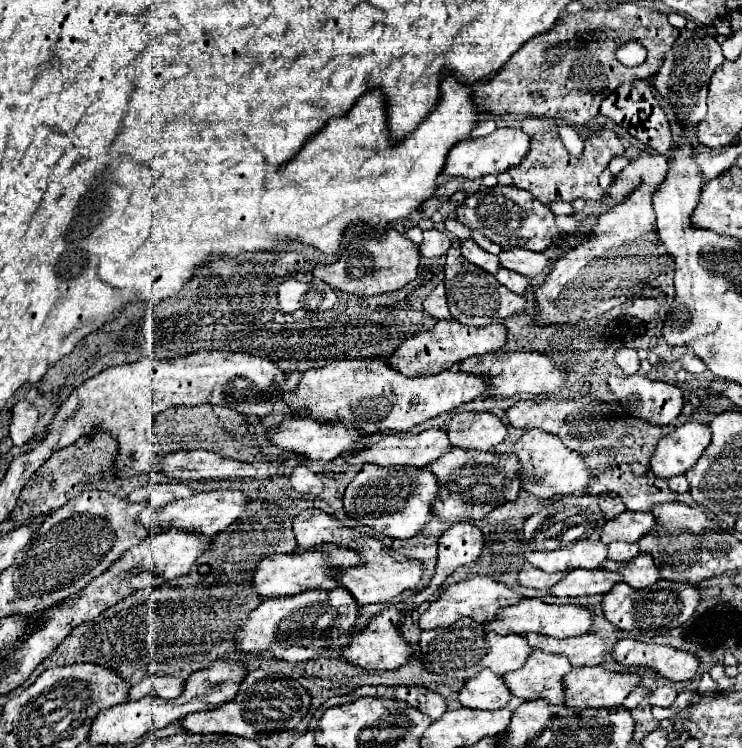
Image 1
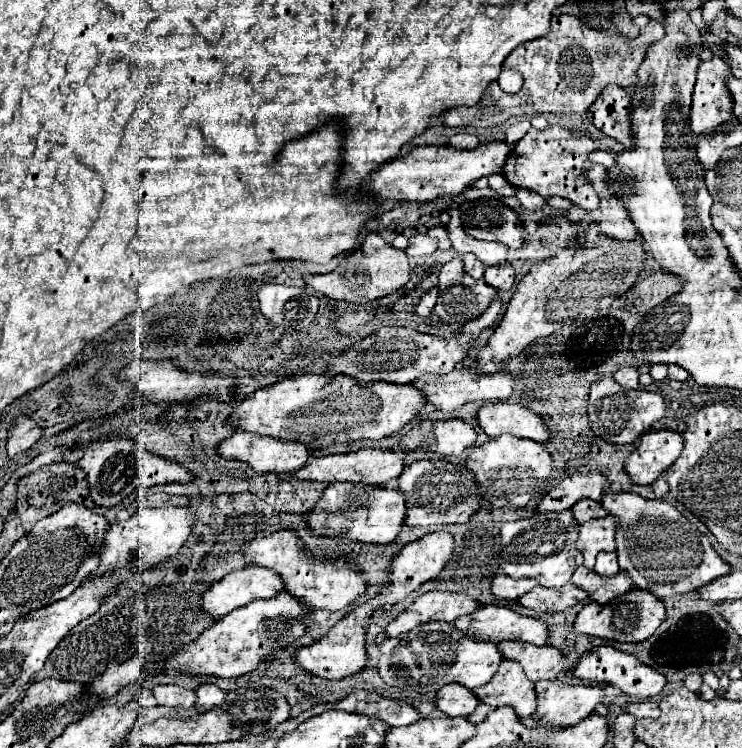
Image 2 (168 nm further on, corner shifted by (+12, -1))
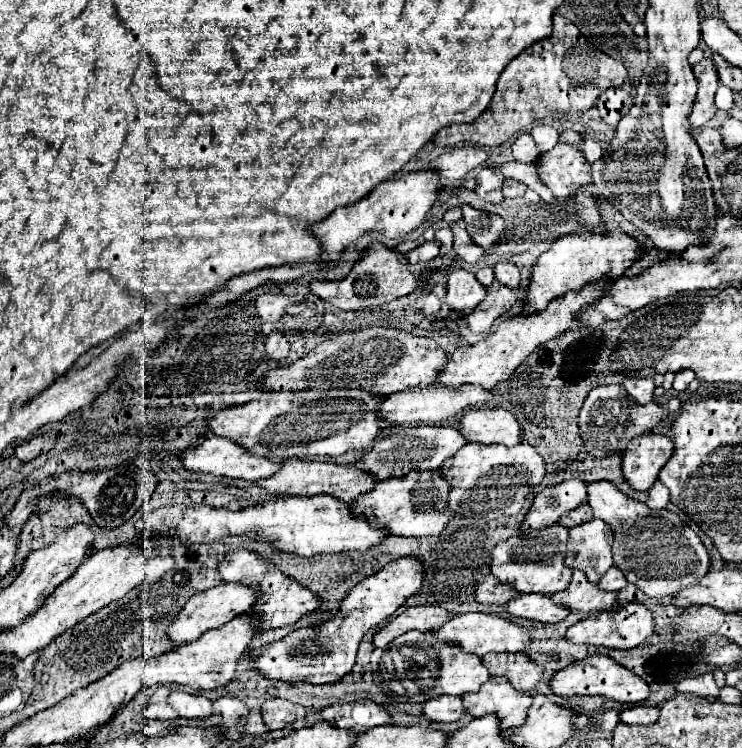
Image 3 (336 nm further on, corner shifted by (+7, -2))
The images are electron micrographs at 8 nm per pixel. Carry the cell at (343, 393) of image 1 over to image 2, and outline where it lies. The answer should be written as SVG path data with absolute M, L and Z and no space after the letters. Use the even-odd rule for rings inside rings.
M304 373L250 393L242 403L234 407L232 419L242 431L252 431L288 441L302 441L312 449L320 449L336 443L350 443L358 439L378 441L382 437L396 435L410 419L420 415L424 407L424 393L408 383L360 383L344 373Z

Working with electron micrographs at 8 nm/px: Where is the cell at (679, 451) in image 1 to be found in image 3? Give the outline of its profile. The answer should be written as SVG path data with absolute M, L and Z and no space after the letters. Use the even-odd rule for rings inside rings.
M641 434L629 442L623 452L623 478L631 488L647 492L657 480L659 470L673 454L673 442L661 434Z

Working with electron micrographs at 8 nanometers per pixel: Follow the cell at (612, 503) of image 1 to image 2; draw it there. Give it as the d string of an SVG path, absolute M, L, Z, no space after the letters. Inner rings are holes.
M580 499L574 507L574 517L578 523L586 523L592 519L602 519L608 515L608 511L598 503L598 501L588 501L588 499Z

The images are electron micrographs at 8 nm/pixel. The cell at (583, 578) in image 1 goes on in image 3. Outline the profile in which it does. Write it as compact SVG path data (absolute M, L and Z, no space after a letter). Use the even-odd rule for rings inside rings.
M519 594L507 602L505 610L511 616L529 618L535 622L561 622L569 614L569 610L561 610L561 606L553 606L551 596L545 594Z

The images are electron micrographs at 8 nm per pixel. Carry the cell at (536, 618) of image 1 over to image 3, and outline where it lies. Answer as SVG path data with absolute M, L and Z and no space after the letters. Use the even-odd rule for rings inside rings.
M469 612L469 614L453 616L435 632L435 638L445 642L445 644L461 646L465 652L477 654L477 656L483 656L487 652L523 652L529 646L527 628L517 626L505 618L493 616L493 614L481 614L481 612Z

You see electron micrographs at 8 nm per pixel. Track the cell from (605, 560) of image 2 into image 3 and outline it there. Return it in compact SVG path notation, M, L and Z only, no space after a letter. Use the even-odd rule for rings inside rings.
M615 566L613 568L609 568L607 570L607 574L599 580L599 588L601 590L609 590L609 592L619 592L623 586L627 584L627 580L625 580L625 576L621 574L621 570L617 570Z

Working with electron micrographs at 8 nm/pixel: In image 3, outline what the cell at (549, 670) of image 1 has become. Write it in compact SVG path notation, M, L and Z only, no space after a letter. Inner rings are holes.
M489 678L477 692L467 692L461 700L465 712L473 718L495 714L499 718L499 730L509 730L525 722L533 698L529 694L517 694L505 678Z

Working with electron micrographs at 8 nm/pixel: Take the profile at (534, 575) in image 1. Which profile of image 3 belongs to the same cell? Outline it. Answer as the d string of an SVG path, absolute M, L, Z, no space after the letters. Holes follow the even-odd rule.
M489 574L485 576L477 586L475 586L475 600L479 604L507 604L517 592L509 586L509 584L501 584L501 582L495 582L495 578Z

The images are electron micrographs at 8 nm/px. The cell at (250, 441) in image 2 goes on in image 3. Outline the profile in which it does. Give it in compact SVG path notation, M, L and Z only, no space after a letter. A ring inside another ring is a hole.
M207 436L203 442L183 450L181 462L183 462L183 468L189 472L205 472L205 474L213 474L217 478L219 476L241 478L241 480L249 480L249 482L269 478L269 474L273 474L273 470L277 470L277 466L279 466L279 462L271 462L267 458L257 458L255 454L241 450L241 446L237 446L233 440L217 438L217 436Z

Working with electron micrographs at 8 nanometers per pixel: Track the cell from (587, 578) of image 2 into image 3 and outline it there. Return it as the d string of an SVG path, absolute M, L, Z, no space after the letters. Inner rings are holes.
M573 570L571 582L563 592L557 592L551 596L557 606L567 608L569 612L585 612L585 614L597 614L603 610L609 610L617 598L617 594L603 592L597 584L591 584L581 570Z

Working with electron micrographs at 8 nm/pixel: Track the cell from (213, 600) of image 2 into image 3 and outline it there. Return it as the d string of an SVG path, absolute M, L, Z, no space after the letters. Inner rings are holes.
M221 582L219 586L189 598L187 604L183 606L183 610L173 618L171 626L165 630L165 634L169 640L173 640L175 648L179 648L183 644L199 640L207 630L219 628L219 626L227 624L229 620L233 620L235 616L245 614L245 610L249 610L249 606L253 606L253 594L249 594L249 590L245 590L245 586Z

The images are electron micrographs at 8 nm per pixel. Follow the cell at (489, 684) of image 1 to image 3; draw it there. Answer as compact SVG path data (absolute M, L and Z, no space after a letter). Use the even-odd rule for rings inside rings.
M437 696L423 704L421 714L431 722L457 722L465 710L459 696Z

